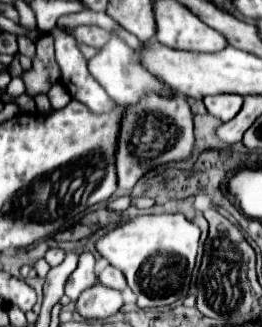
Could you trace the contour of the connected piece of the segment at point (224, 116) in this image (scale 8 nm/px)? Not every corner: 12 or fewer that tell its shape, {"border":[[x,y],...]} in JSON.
{"border":[[207,95],[203,103],[211,115],[229,121],[239,113],[243,97]]}

